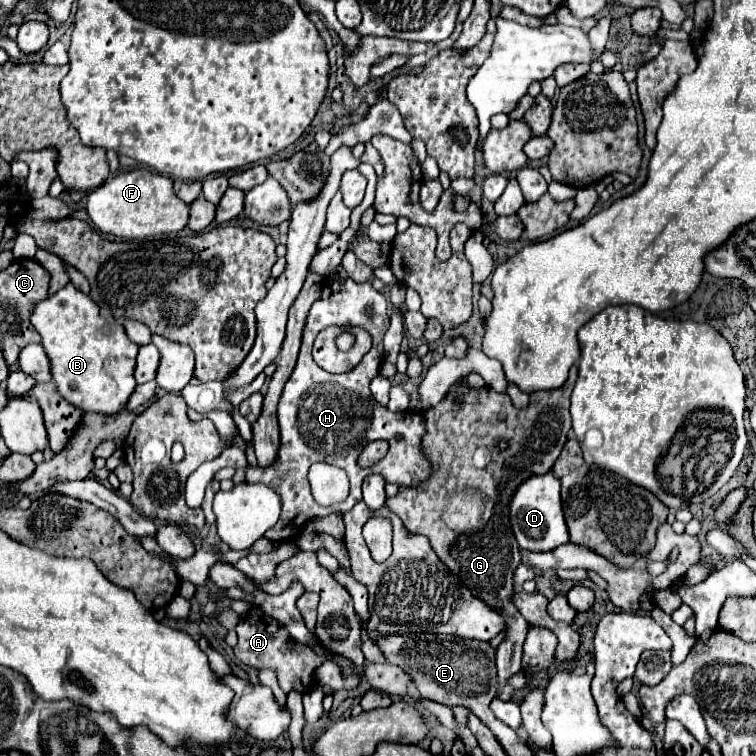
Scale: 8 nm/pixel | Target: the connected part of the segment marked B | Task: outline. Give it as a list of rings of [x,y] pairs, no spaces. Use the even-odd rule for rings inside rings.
[[[72,283],[40,301],[30,321],[40,333],[42,345],[28,345],[22,349],[18,365],[26,375],[34,377],[38,383],[54,379],[58,393],[82,411],[118,415],[126,409],[126,403],[136,387],[134,369],[138,345],[126,337],[120,321],[114,317],[102,317],[100,307]]]

